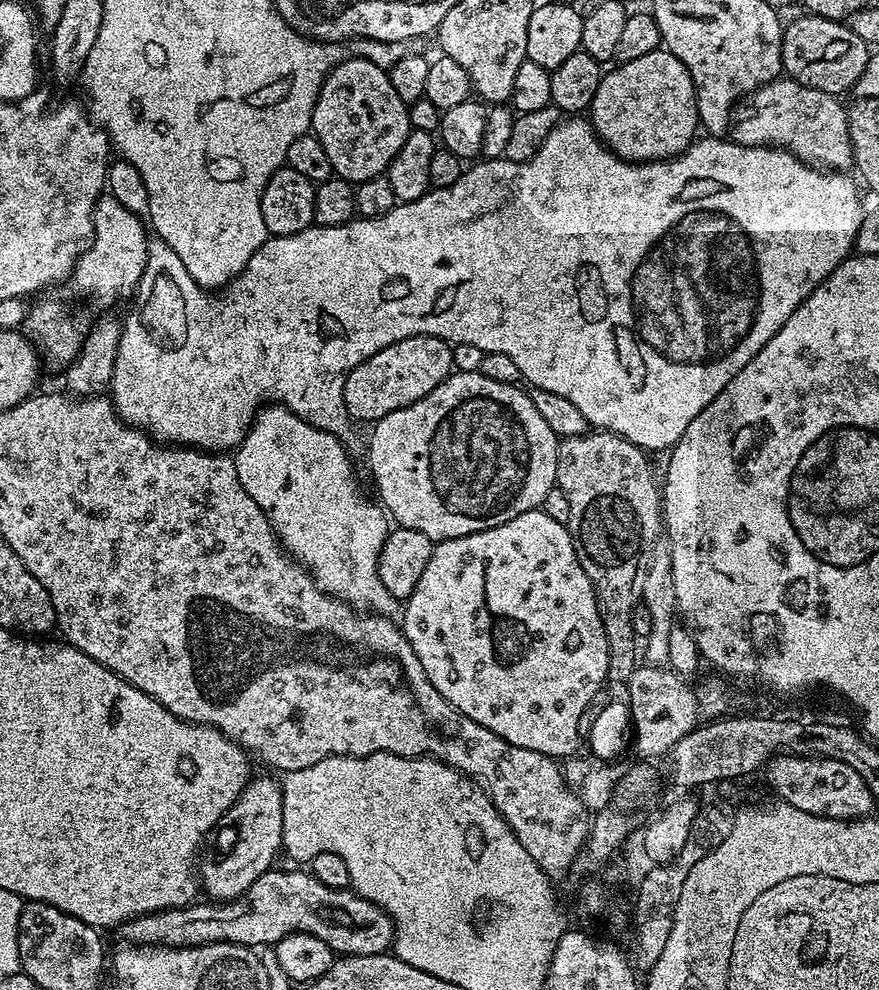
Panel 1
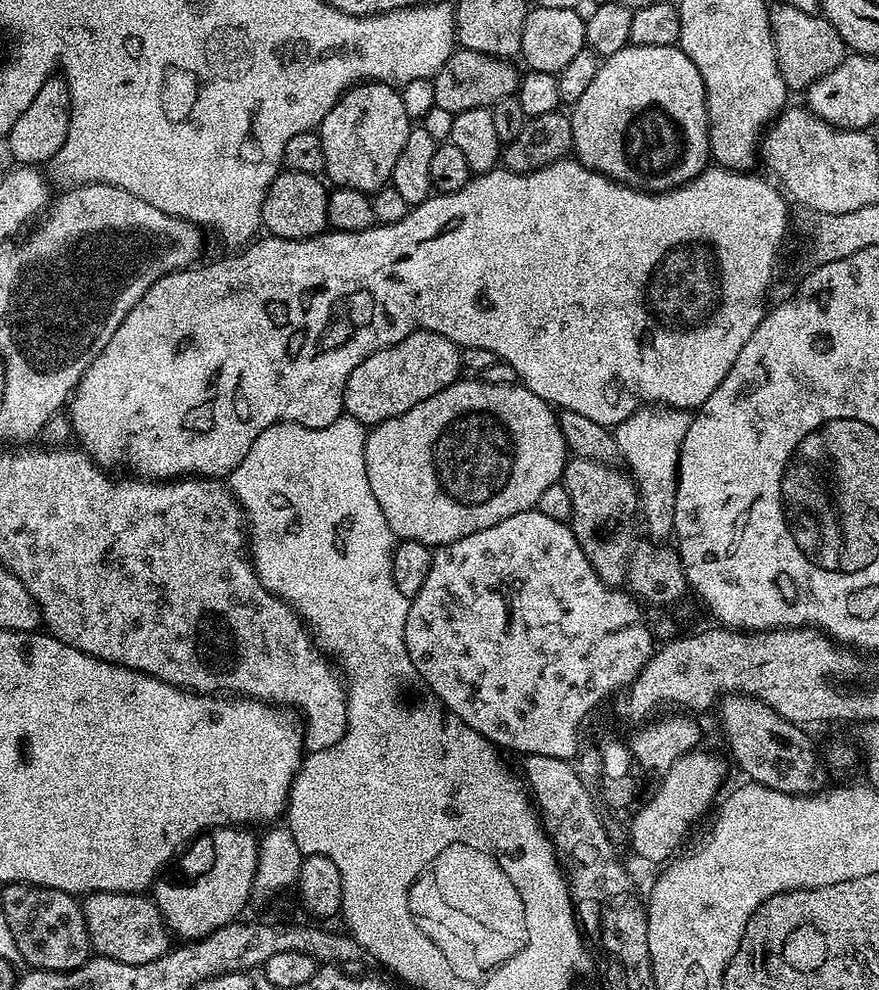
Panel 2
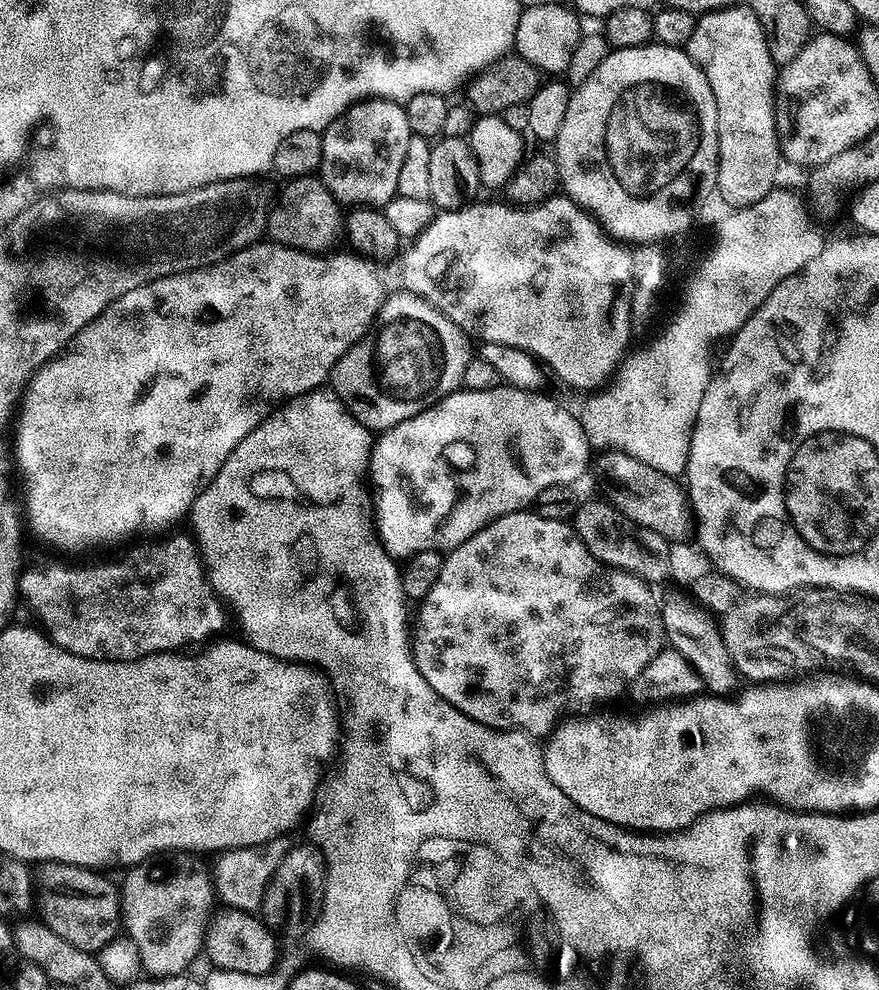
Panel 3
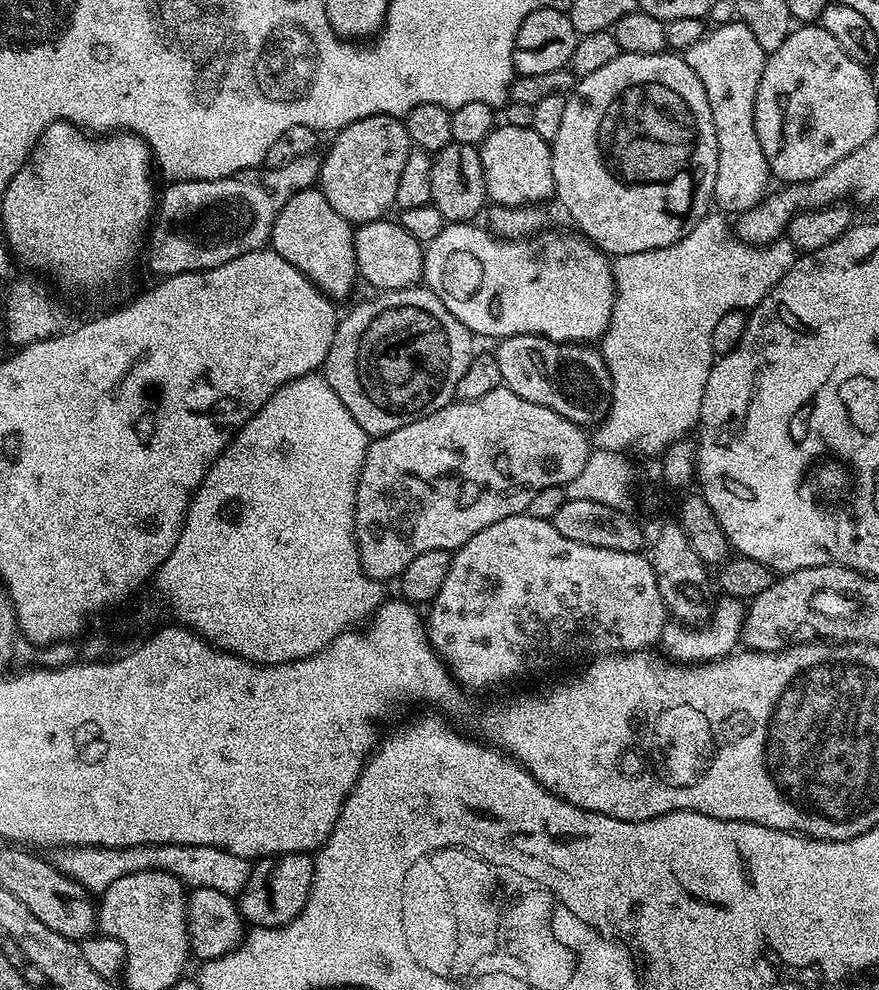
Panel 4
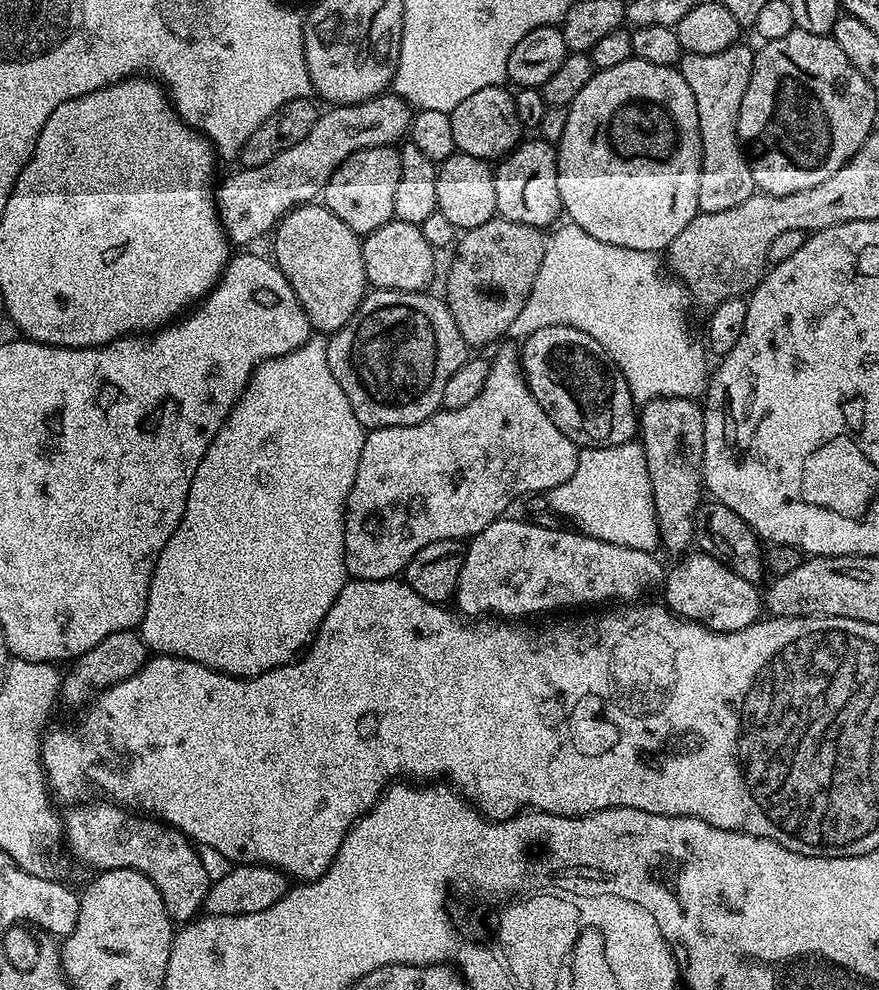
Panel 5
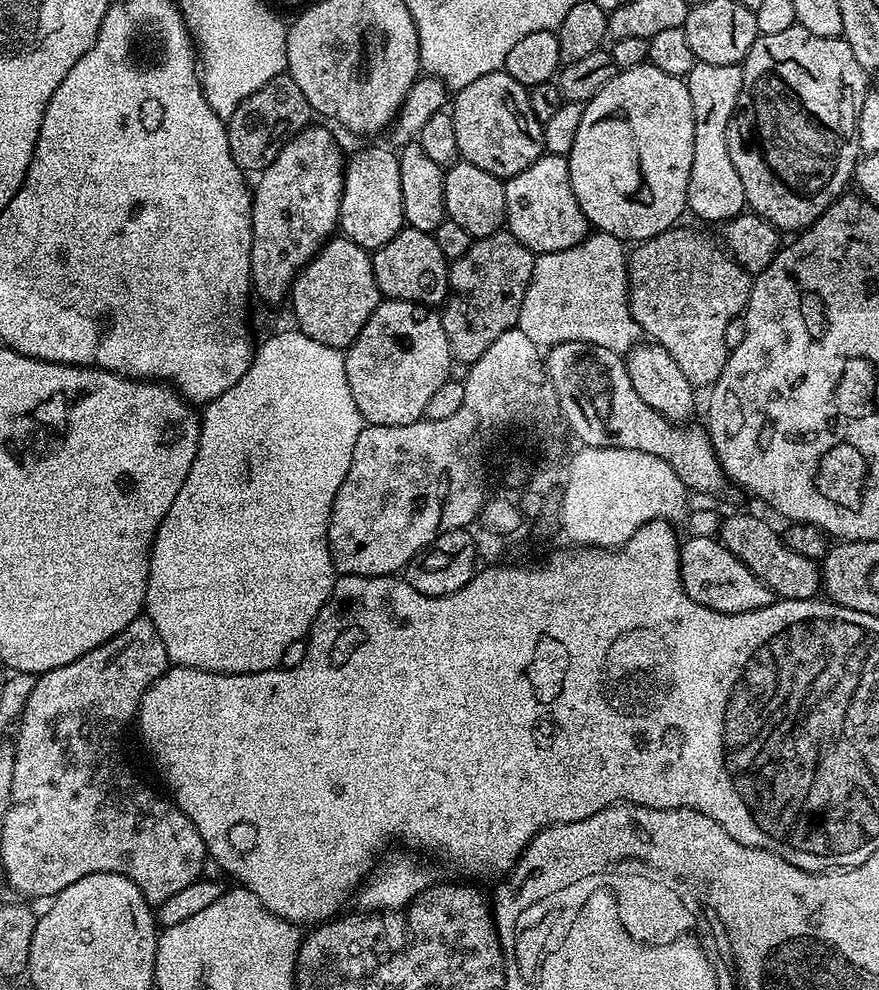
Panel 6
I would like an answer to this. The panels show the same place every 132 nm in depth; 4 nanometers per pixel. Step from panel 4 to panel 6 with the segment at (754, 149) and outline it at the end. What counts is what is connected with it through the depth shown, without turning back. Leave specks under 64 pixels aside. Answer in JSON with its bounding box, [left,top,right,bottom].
[686,62,746,220]

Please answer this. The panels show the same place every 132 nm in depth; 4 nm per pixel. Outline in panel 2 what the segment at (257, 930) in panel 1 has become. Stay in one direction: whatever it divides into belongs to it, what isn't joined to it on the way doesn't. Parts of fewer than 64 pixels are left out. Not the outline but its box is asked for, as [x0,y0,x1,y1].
[82,892,170,964]

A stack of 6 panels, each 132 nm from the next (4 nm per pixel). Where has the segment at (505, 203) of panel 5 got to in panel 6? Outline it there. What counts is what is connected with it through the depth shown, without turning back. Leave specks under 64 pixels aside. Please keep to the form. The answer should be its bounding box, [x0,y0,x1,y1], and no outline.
[504,156,590,254]

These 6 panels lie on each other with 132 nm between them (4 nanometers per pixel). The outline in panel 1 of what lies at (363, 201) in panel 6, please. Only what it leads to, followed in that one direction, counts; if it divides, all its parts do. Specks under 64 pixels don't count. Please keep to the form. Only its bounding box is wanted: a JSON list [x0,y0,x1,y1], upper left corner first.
[310,58,413,186]

